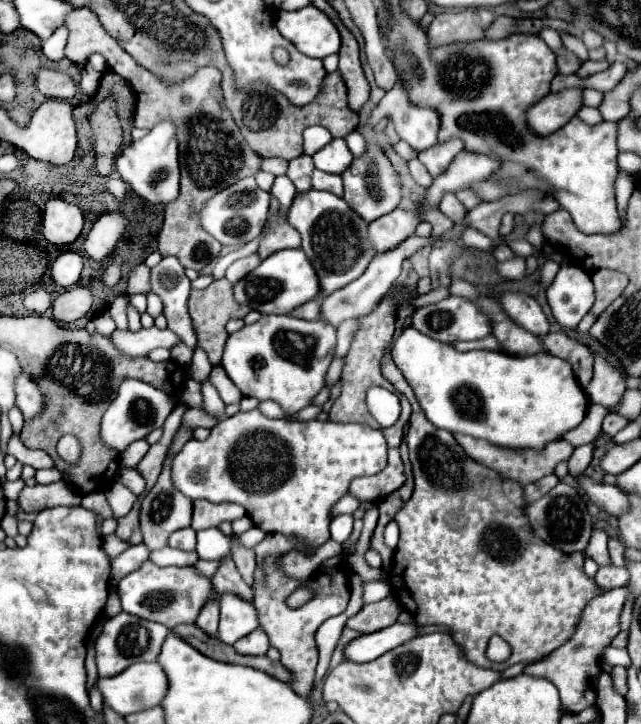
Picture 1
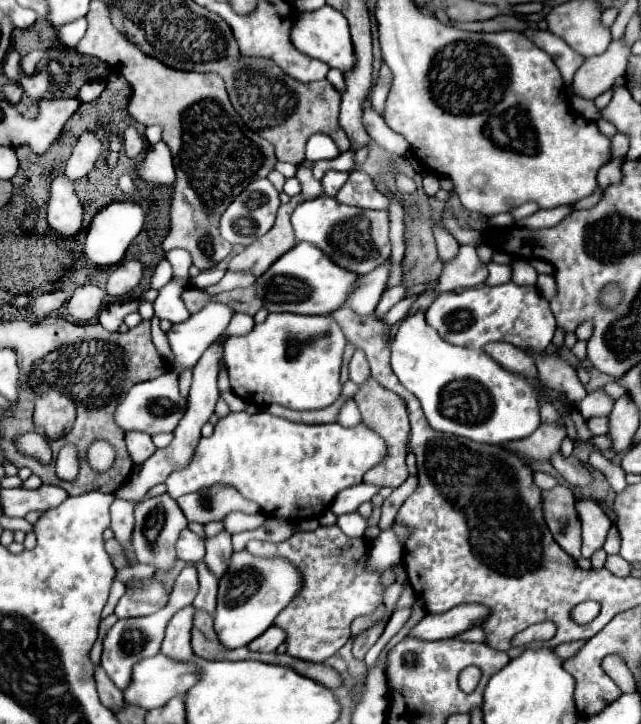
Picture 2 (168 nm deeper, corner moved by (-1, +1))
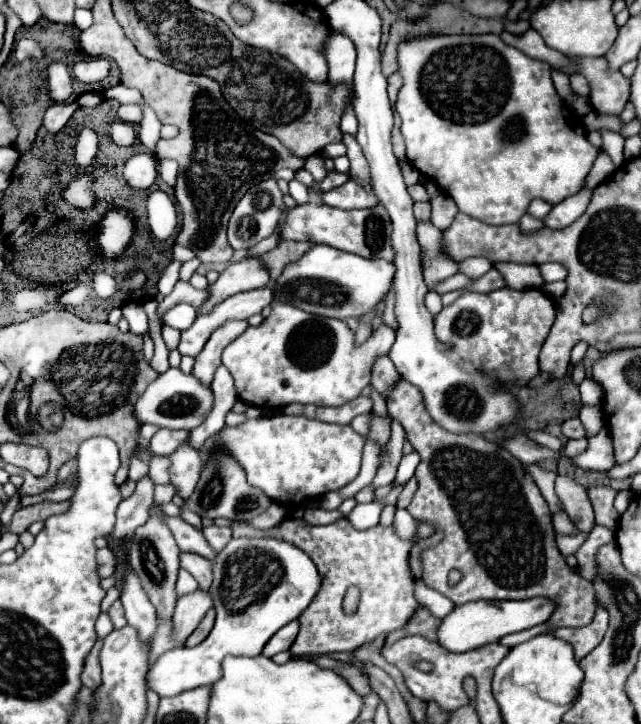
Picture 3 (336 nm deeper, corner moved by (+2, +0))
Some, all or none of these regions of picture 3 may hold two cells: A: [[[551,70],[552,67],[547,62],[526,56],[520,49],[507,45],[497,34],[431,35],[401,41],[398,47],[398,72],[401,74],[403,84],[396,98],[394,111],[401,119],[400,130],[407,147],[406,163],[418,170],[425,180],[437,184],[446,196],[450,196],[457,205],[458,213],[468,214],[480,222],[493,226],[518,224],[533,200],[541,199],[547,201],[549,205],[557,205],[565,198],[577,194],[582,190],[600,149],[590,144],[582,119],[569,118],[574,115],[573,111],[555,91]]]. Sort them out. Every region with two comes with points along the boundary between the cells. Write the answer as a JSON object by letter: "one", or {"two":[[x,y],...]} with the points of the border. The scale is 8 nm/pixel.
{"A":"one"}

